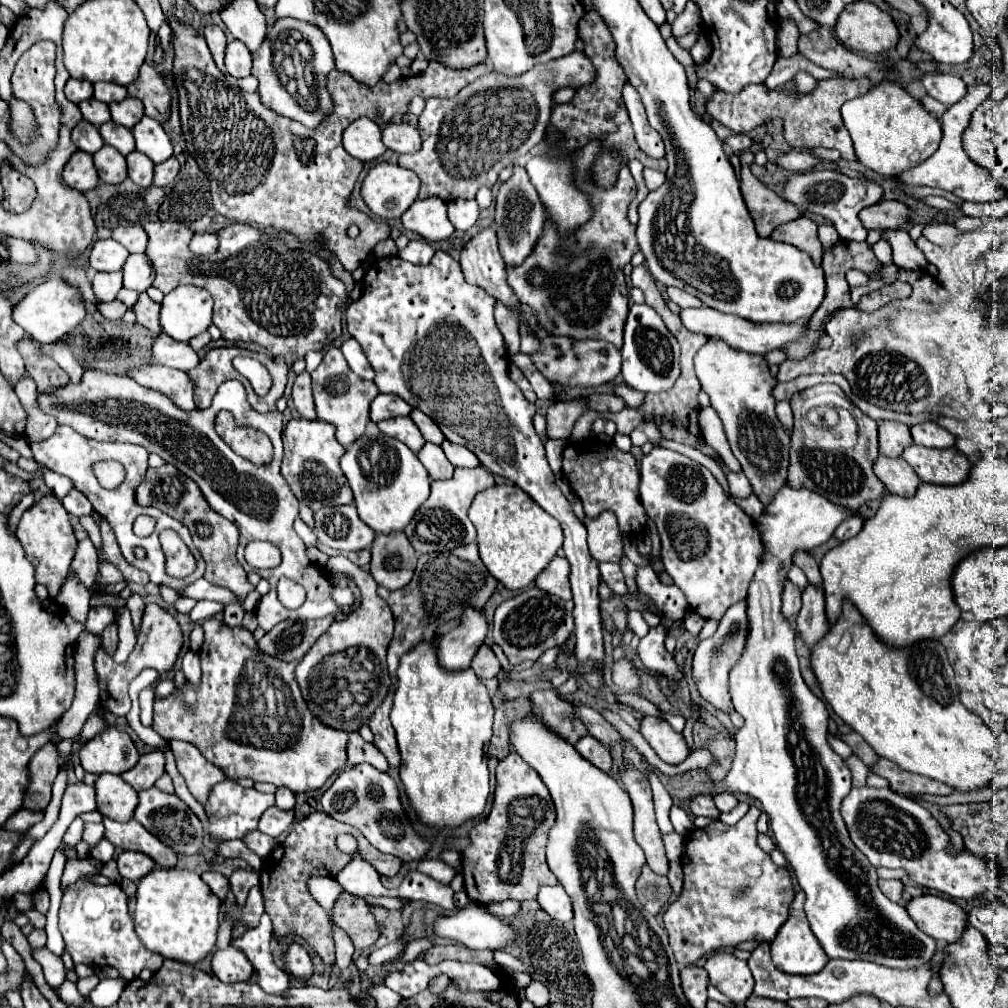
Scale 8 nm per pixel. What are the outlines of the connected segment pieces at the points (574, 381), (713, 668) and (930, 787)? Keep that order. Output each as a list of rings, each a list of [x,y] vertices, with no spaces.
[[[547,335],[543,339],[543,351],[539,355],[531,355],[531,361],[539,369],[539,373],[549,383],[563,383],[563,387],[571,389],[587,389],[587,387],[599,387],[603,383],[609,383],[617,377],[621,371],[621,353],[611,343],[605,341],[577,341],[571,337],[559,337],[559,335]]]
[[[735,603],[733,607],[727,609],[723,619],[719,621],[717,631],[701,641],[693,653],[693,681],[697,685],[697,691],[701,697],[711,703],[715,709],[725,711],[725,713],[735,713],[733,703],[731,703],[731,693],[729,693],[729,671],[735,665],[735,659],[743,655],[743,647],[747,645],[747,607],[745,603]]]
[[[879,759],[877,765],[871,767],[873,773],[885,777],[891,785],[893,791],[899,791],[903,795],[949,795],[953,789],[943,785],[943,783],[937,783],[937,781],[931,781],[927,777],[919,777],[919,775],[913,775],[913,773],[907,773],[903,771],[899,765],[887,761],[887,759]]]

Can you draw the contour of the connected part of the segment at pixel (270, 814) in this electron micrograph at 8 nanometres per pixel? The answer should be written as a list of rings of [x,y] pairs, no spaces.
[[[269,807],[259,821],[259,831],[271,837],[279,837],[285,829],[291,827],[291,823],[295,821],[295,809],[287,809],[287,811],[279,811],[279,807]]]

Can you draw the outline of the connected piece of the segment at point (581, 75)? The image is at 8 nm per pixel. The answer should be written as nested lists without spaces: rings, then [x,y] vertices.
[[[573,51],[563,59],[541,63],[531,71],[519,77],[505,77],[499,73],[483,75],[481,79],[463,87],[453,99],[427,99],[427,105],[419,117],[419,133],[423,139],[421,151],[413,155],[399,155],[399,165],[411,169],[421,179],[419,199],[427,199],[431,195],[441,197],[443,201],[451,203],[455,199],[475,199],[475,193],[481,187],[493,187],[497,183],[497,175],[503,167],[517,163],[517,159],[525,157],[531,147],[535,147],[545,137],[545,127],[551,115],[551,93],[557,87],[581,87],[595,79],[595,69],[591,61],[583,55]]]

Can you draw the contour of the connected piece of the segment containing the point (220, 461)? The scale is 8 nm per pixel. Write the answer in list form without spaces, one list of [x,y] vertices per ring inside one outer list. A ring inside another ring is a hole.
[[[85,371],[85,373],[83,373],[83,379],[81,379],[81,383],[79,383],[79,385],[73,385],[73,383],[69,383],[69,385],[65,385],[65,387],[61,387],[61,389],[57,389],[57,391],[55,391],[55,395],[39,395],[39,407],[41,407],[41,409],[43,409],[43,411],[45,411],[45,413],[49,413],[49,415],[53,415],[53,417],[55,417],[55,419],[57,419],[57,423],[59,423],[59,425],[69,425],[69,427],[73,427],[73,429],[75,429],[75,431],[77,431],[77,433],[81,433],[81,435],[85,435],[85,437],[91,437],[91,439],[95,439],[95,441],[127,441],[127,443],[135,443],[135,445],[141,445],[141,447],[145,447],[145,449],[147,449],[147,451],[149,451],[149,453],[157,453],[157,455],[159,455],[159,457],[161,457],[161,459],[163,459],[163,461],[167,461],[167,463],[171,463],[171,465],[175,465],[175,467],[177,467],[177,469],[179,469],[179,471],[183,471],[183,473],[185,473],[185,475],[187,475],[187,477],[191,477],[191,479],[193,479],[193,481],[195,481],[195,483],[197,483],[197,485],[199,485],[199,489],[201,489],[201,491],[203,491],[203,497],[207,497],[207,503],[209,503],[209,505],[211,505],[211,509],[215,509],[215,511],[217,511],[217,513],[219,513],[219,515],[223,515],[223,517],[225,517],[225,519],[229,519],[229,521],[231,521],[231,523],[235,523],[235,525],[237,525],[237,529],[239,529],[239,535],[241,535],[241,537],[239,537],[239,549],[237,549],[237,561],[239,561],[239,563],[241,563],[241,567],[243,567],[243,569],[245,569],[245,571],[247,571],[247,573],[251,573],[251,571],[255,571],[255,569],[253,569],[253,567],[251,567],[251,565],[247,565],[247,561],[245,561],[245,557],[243,557],[243,551],[245,551],[245,547],[247,547],[247,543],[251,543],[251,541],[253,541],[253,539],[261,539],[261,541],[271,541],[271,543],[275,543],[275,545],[277,545],[277,547],[279,547],[279,549],[281,549],[281,555],[283,555],[283,561],[281,561],[281,565],[279,565],[279,567],[273,567],[273,569],[257,569],[257,573],[259,573],[259,575],[261,575],[261,577],[263,577],[263,579],[267,579],[267,581],[269,581],[269,583],[271,583],[271,589],[273,589],[273,613],[271,613],[271,619],[257,619],[257,621],[259,621],[259,627],[263,627],[263,629],[265,629],[265,631],[271,631],[271,629],[273,629],[273,627],[275,627],[275,625],[277,625],[277,623],[281,623],[281,621],[283,621],[283,619],[319,619],[319,617],[325,617],[325,615],[331,615],[331,613],[333,613],[333,615],[335,615],[335,619],[341,619],[341,617],[343,617],[343,615],[341,615],[341,613],[339,613],[339,605],[335,605],[335,601],[333,601],[333,599],[331,599],[331,589],[333,589],[333,583],[331,583],[331,577],[329,577],[329,575],[327,575],[327,573],[325,573],[325,571],[323,571],[323,569],[321,569],[321,567],[315,567],[315,565],[313,565],[313,563],[311,563],[311,561],[309,561],[309,559],[307,559],[307,557],[305,557],[305,543],[303,543],[303,541],[301,541],[301,539],[299,539],[299,535],[297,535],[297,533],[295,533],[295,529],[293,529],[293,521],[295,521],[295,519],[297,519],[297,517],[299,517],[299,499],[295,499],[295,495],[293,495],[293,493],[291,493],[291,489],[289,489],[289,487],[287,487],[287,481],[285,481],[285,479],[283,479],[283,475],[281,475],[281,471],[279,471],[279,465],[281,465],[281,457],[283,457],[283,441],[281,441],[281,431],[283,431],[283,415],[281,415],[281,413],[279,413],[279,411],[273,411],[273,413],[259,413],[259,411],[255,411],[255,409],[253,409],[253,407],[251,407],[251,405],[249,405],[249,401],[247,401],[247,393],[245,393],[245,387],[243,387],[243,383],[241,383],[241,381],[237,381],[237,379],[229,379],[229,381],[223,381],[223,383],[221,383],[221,385],[219,385],[219,389],[217,389],[217,393],[215,393],[215,397],[213,397],[213,403],[211,403],[211,407],[207,407],[207,409],[203,409],[203,411],[201,411],[201,409],[193,409],[193,411],[189,411],[189,413],[187,413],[187,411],[181,411],[181,409],[179,409],[179,407],[175,407],[175,405],[173,405],[173,403],[171,403],[171,401],[169,401],[169,399],[167,399],[167,397],[163,397],[163,395],[161,395],[161,393],[157,393],[157,391],[151,391],[151,389],[147,389],[147,387],[143,387],[143,385],[139,385],[139,383],[135,383],[135,381],[133,381],[133,379],[129,379],[129,377],[119,377],[119,375],[107,375],[107,373],[101,373],[101,371]],[[235,407],[245,407],[245,409],[247,409],[247,407],[251,407],[251,417],[253,417],[253,423],[251,423],[251,425],[253,425],[253,427],[255,427],[255,429],[259,429],[259,431],[263,431],[263,433],[267,433],[267,435],[269,435],[269,439],[271,439],[271,443],[273,443],[273,461],[271,461],[271,463],[269,463],[269,465],[255,465],[255,463],[251,463],[251,461],[247,461],[247,459],[243,459],[243,457],[239,457],[239,455],[237,455],[237,453],[233,453],[233,451],[231,451],[231,447],[229,447],[229,445],[225,445],[225,443],[223,443],[223,441],[221,441],[221,437],[219,437],[219,435],[217,435],[217,433],[215,433],[215,415],[217,415],[217,413],[219,413],[219,411],[221,411],[221,409],[229,409],[229,411],[233,411],[233,413],[235,413],[235,415],[239,415],[239,413],[237,413],[237,409],[235,409]],[[237,503],[245,503],[245,509],[241,509],[241,507],[239,507],[239,505],[237,505]],[[281,577],[287,577],[287,579],[293,579],[293,581],[299,581],[299,585],[303,585],[303,587],[305,587],[305,591],[307,591],[307,599],[305,599],[305,603],[303,603],[303,607],[299,607],[299,609],[287,609],[287,607],[283,607],[283,605],[281,605],[281,601],[279,601],[279,599],[277,599],[277,591],[275,591],[275,589],[277,589],[277,581],[279,581],[279,579],[281,579]]]

